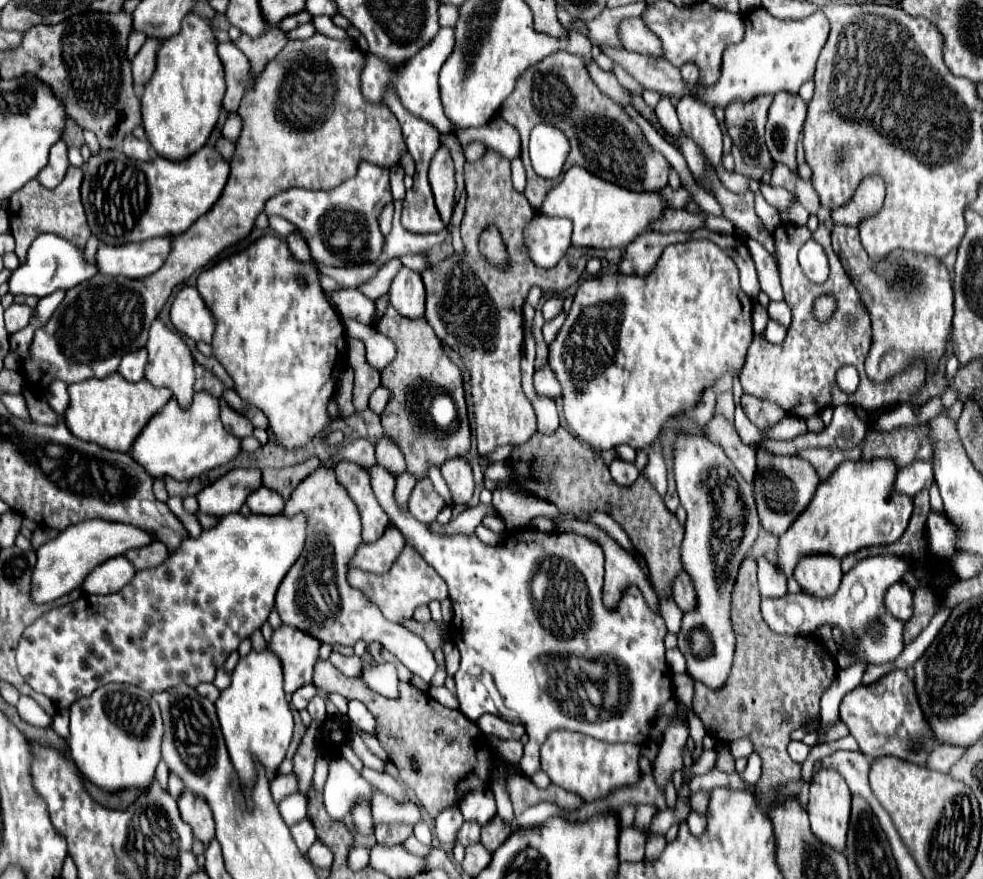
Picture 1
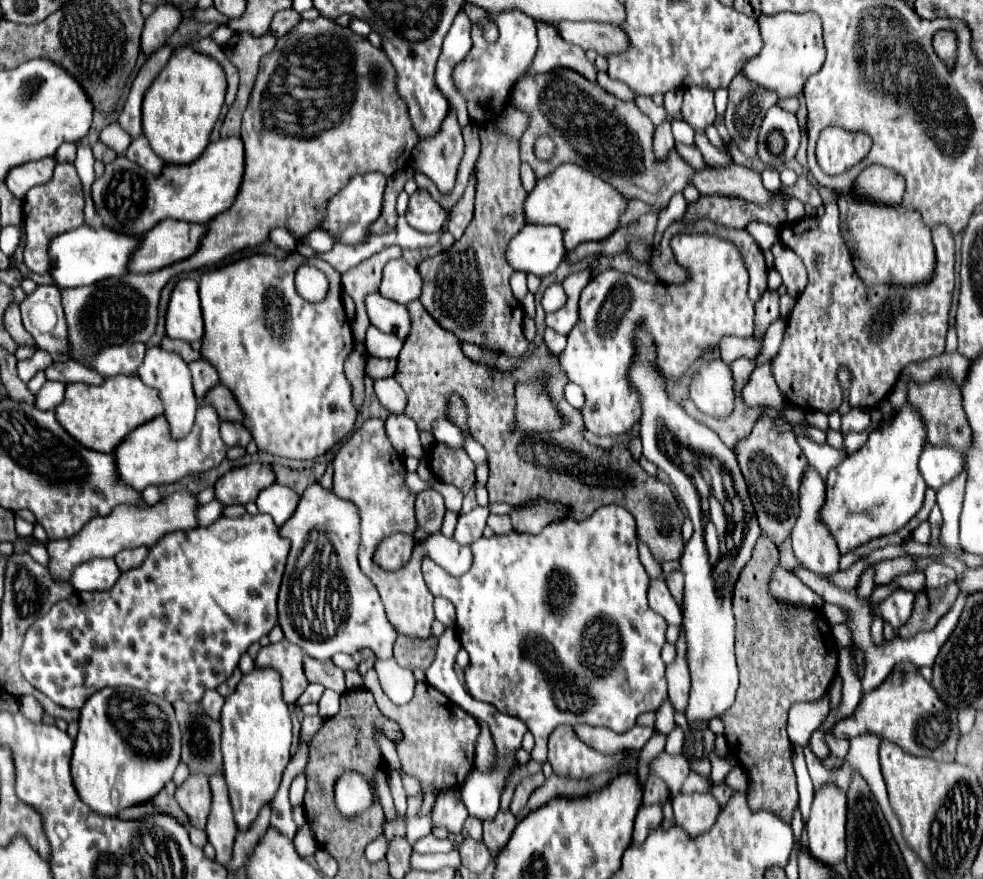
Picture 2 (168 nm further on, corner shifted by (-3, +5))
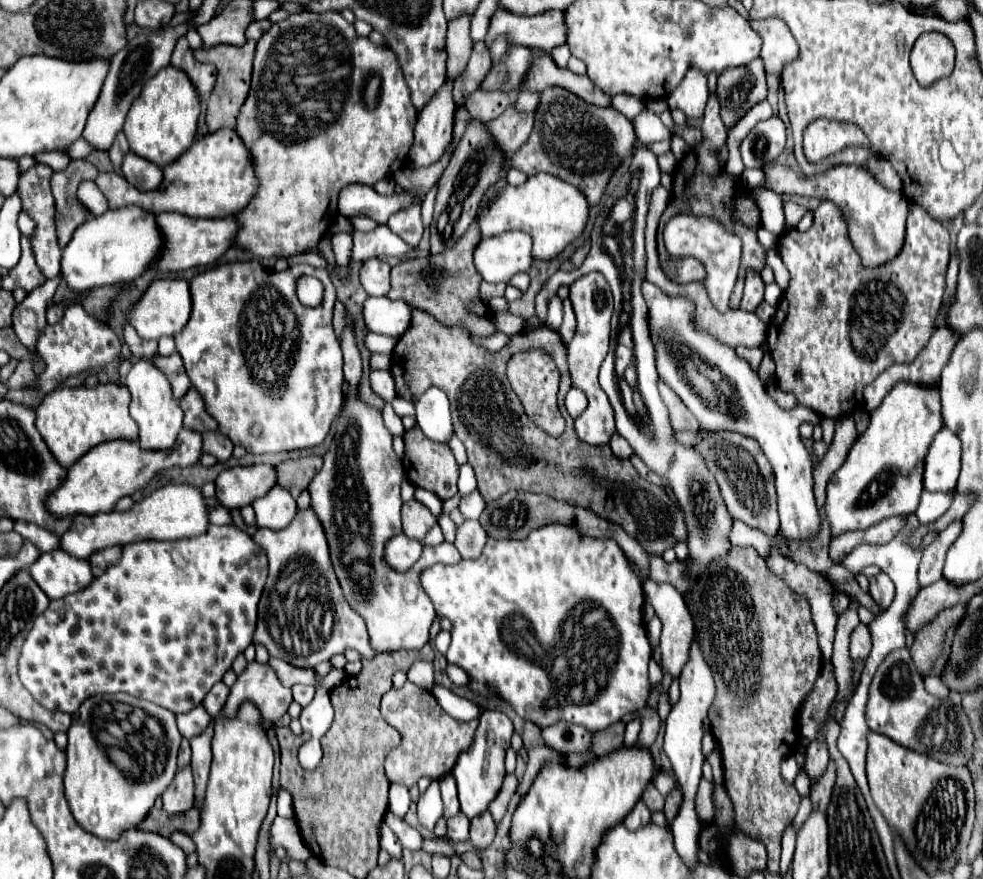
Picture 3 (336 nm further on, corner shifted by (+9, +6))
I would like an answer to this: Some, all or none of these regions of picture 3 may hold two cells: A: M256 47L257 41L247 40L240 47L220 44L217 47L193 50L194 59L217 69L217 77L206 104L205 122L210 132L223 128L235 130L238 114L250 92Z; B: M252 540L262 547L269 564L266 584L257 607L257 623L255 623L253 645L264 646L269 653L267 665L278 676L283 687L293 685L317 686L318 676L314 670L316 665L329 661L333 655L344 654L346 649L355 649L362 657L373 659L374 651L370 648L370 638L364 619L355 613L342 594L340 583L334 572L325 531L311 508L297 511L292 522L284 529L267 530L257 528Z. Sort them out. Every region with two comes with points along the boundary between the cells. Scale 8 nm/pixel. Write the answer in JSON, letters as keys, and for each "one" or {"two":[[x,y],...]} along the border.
{"A":"one","B":{"two":[[269,658],[281,658],[293,666],[313,670]]}}

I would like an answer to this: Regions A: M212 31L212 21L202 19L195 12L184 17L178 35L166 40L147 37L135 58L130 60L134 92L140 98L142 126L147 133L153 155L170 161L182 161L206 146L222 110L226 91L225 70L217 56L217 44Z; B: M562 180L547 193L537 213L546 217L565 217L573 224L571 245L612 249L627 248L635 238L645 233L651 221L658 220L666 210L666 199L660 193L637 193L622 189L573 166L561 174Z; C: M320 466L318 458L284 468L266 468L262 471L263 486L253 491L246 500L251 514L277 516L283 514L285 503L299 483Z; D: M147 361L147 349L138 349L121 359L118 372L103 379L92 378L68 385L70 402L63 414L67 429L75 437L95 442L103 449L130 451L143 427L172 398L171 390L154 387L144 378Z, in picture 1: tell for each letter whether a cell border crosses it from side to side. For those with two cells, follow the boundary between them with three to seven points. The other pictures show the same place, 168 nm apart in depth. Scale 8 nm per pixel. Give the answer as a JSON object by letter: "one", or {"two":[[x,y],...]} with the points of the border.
{"A":{"two":[[162,40],[157,49],[154,69],[144,83],[139,97]]},"B":"one","C":{"two":[[263,486],[271,488],[286,501]]},"D":{"two":[[117,372],[130,382],[136,382],[143,378]]}}

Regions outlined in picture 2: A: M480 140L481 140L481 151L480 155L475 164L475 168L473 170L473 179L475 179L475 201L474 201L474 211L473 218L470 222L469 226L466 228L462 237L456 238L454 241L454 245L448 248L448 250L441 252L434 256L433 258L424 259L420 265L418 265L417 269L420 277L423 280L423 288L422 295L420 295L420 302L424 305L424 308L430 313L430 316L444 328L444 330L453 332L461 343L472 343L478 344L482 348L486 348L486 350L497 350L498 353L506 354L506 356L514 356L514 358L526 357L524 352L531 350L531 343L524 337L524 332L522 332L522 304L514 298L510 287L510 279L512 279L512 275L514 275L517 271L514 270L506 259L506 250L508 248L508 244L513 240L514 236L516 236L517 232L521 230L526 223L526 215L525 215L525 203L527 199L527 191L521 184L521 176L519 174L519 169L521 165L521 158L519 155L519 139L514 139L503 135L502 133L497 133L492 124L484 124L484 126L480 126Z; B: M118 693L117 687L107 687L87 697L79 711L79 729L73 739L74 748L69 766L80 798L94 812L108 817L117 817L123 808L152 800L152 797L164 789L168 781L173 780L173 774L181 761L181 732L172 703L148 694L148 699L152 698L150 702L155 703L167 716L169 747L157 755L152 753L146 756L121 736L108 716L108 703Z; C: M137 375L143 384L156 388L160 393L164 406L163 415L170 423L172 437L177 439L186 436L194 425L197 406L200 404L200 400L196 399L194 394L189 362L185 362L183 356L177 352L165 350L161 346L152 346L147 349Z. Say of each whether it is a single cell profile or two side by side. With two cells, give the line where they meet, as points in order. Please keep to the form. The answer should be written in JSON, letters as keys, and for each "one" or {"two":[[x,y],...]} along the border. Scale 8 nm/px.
{"A":"one","B":"one","C":"one"}

